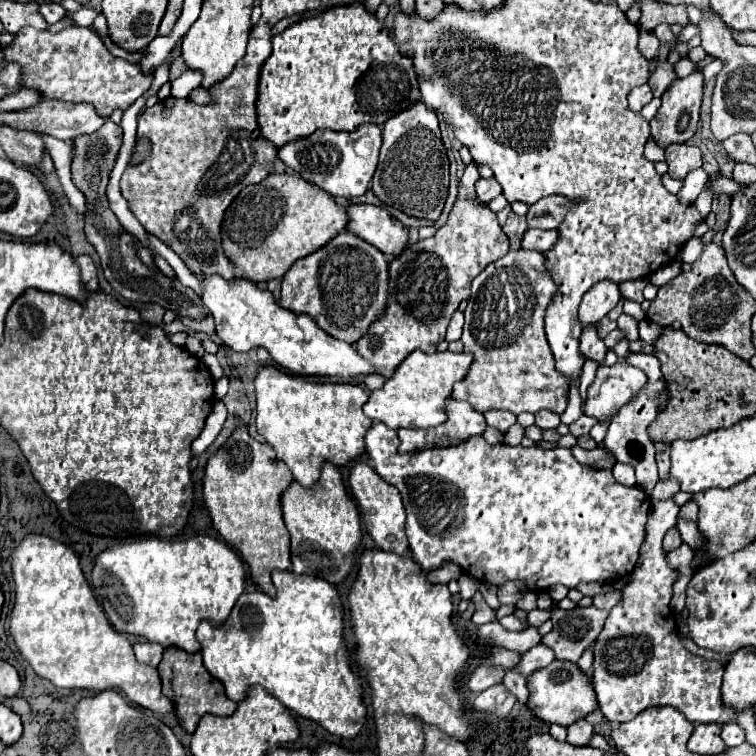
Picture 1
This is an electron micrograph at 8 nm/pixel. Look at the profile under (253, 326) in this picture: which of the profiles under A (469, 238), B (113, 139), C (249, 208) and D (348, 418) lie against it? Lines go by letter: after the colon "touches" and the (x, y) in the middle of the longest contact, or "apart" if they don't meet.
A: touches (365, 358)
B: touches (210, 316)
C: touches (246, 279)
D: touches (291, 374)

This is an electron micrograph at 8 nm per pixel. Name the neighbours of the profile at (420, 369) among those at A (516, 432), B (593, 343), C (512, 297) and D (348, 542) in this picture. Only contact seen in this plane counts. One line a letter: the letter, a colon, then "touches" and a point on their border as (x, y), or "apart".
A: apart
B: apart
C: touches (467, 372)
D: apart

